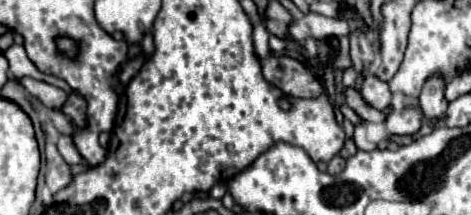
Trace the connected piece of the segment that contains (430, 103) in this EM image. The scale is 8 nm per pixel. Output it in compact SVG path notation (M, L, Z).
M434 76L430 78L424 88L422 88L422 94L420 94L420 110L422 110L422 120L430 126L434 126L438 122L440 116L444 116L446 112L446 98L444 98L444 82Z

